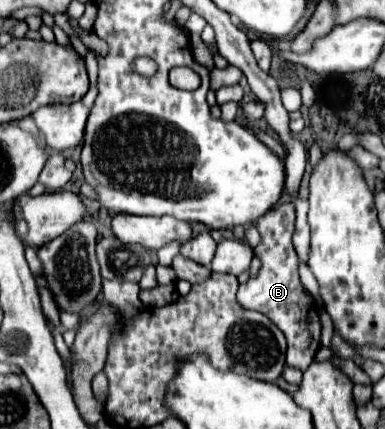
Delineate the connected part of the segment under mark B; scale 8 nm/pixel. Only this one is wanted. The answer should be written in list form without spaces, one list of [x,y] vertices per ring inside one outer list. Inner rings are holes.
[[[280,203],[256,221],[262,243],[254,249],[254,253],[260,257],[262,267],[256,277],[250,277],[244,285],[240,285],[238,303],[244,309],[264,313],[280,327],[280,331],[288,339],[286,365],[304,371],[314,361],[314,355],[320,347],[320,319],[312,295],[302,287],[298,277],[298,255],[292,245],[294,219],[294,203]]]

